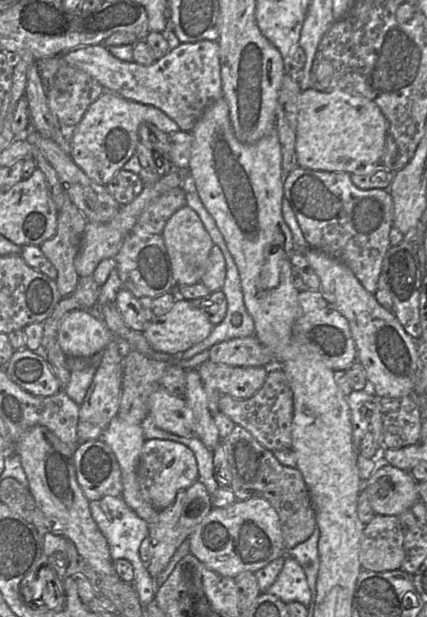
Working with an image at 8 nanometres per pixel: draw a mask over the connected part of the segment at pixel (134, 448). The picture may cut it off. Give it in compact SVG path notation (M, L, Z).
M115 416L101 435L116 456L122 479L122 498L149 525L158 518L155 509L141 494L137 469L145 437L140 424L130 424Z

